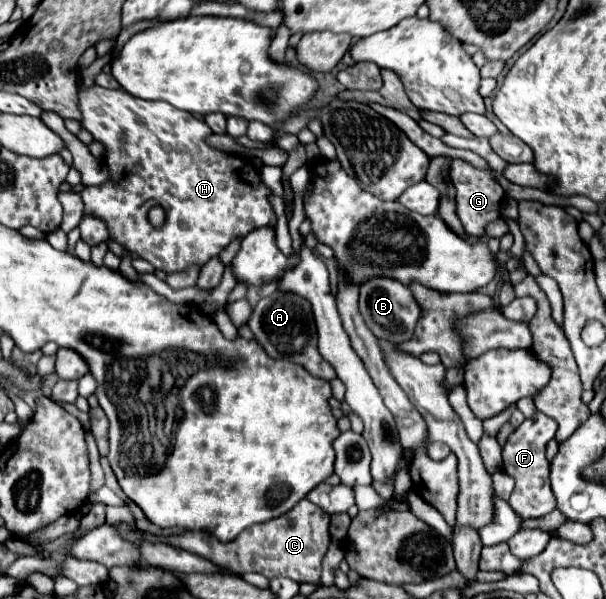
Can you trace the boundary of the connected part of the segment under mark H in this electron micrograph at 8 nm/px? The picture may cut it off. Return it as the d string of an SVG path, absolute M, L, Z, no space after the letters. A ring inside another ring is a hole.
M99 85L79 91L79 109L83 113L81 125L109 149L109 153L105 153L105 161L111 171L107 183L87 187L81 193L85 213L99 215L107 223L109 235L115 237L115 241L149 261L155 269L161 269L169 275L183 271L189 265L205 265L205 261L219 255L231 239L245 237L249 231L263 225L275 225L275 211L267 201L271 191L261 183L259 173L257 187L247 183L237 173L237 161L247 159L205 145L203 139L211 135L211 129L191 113L177 111L163 101L145 101L129 95L127 91L113 91ZM155 205L165 207L167 213L165 225L161 229L151 227L147 221L147 211Z

